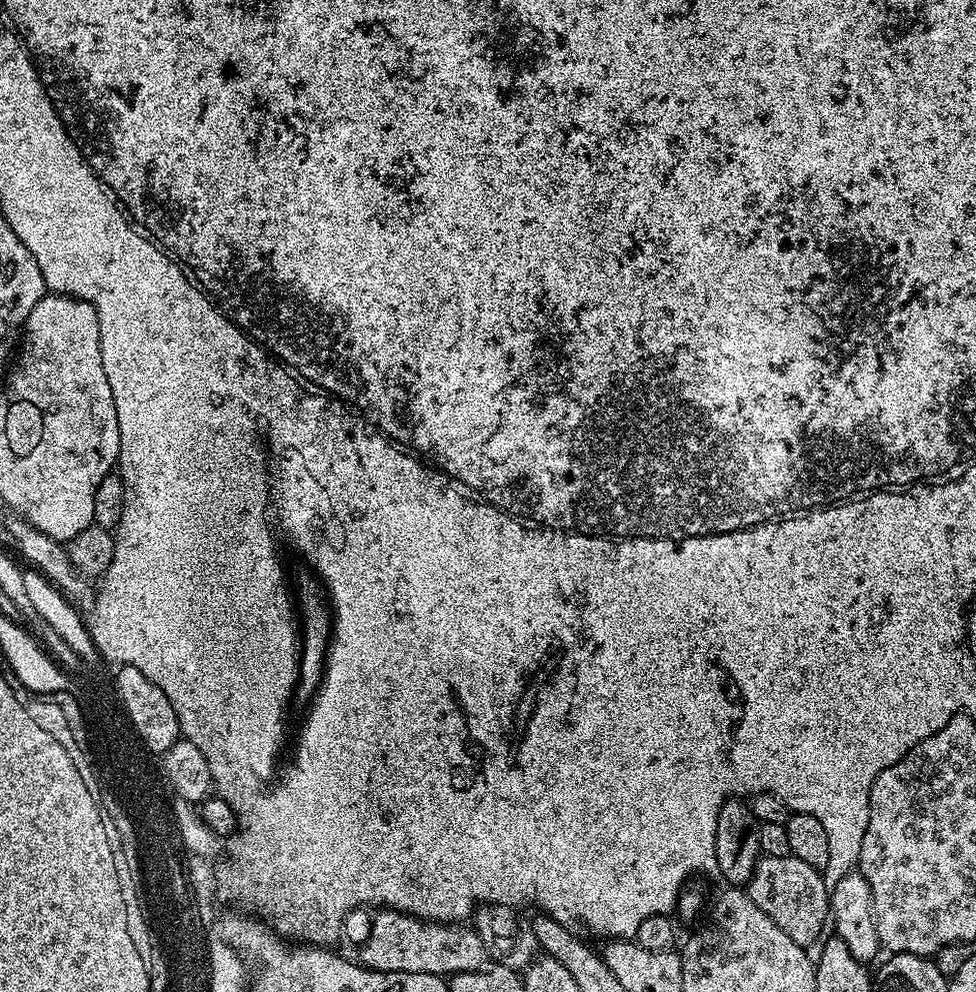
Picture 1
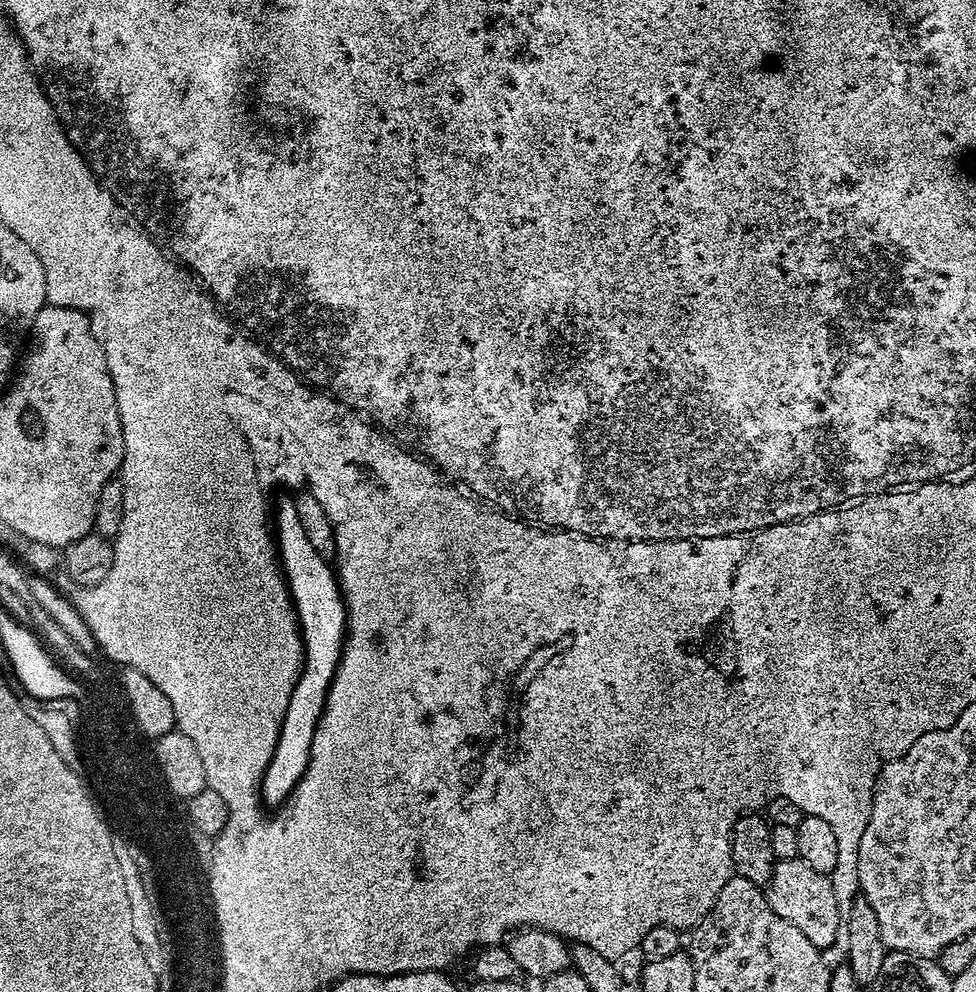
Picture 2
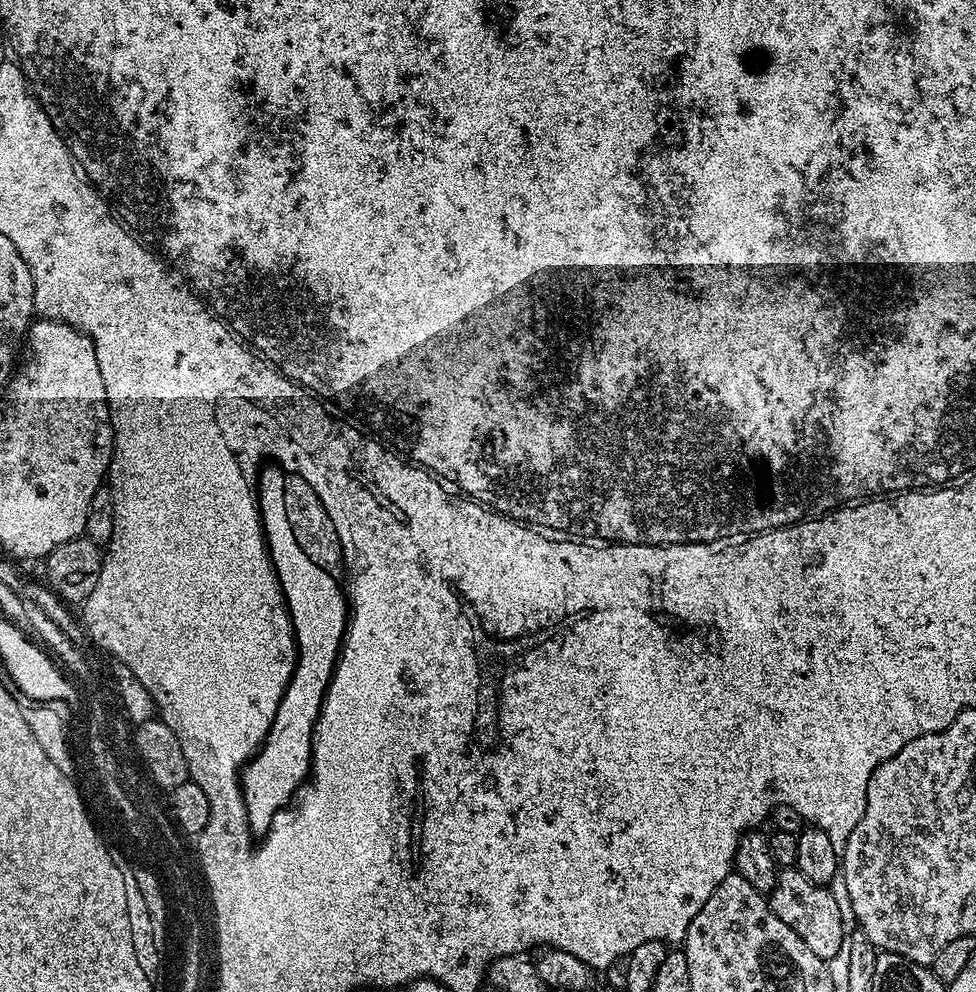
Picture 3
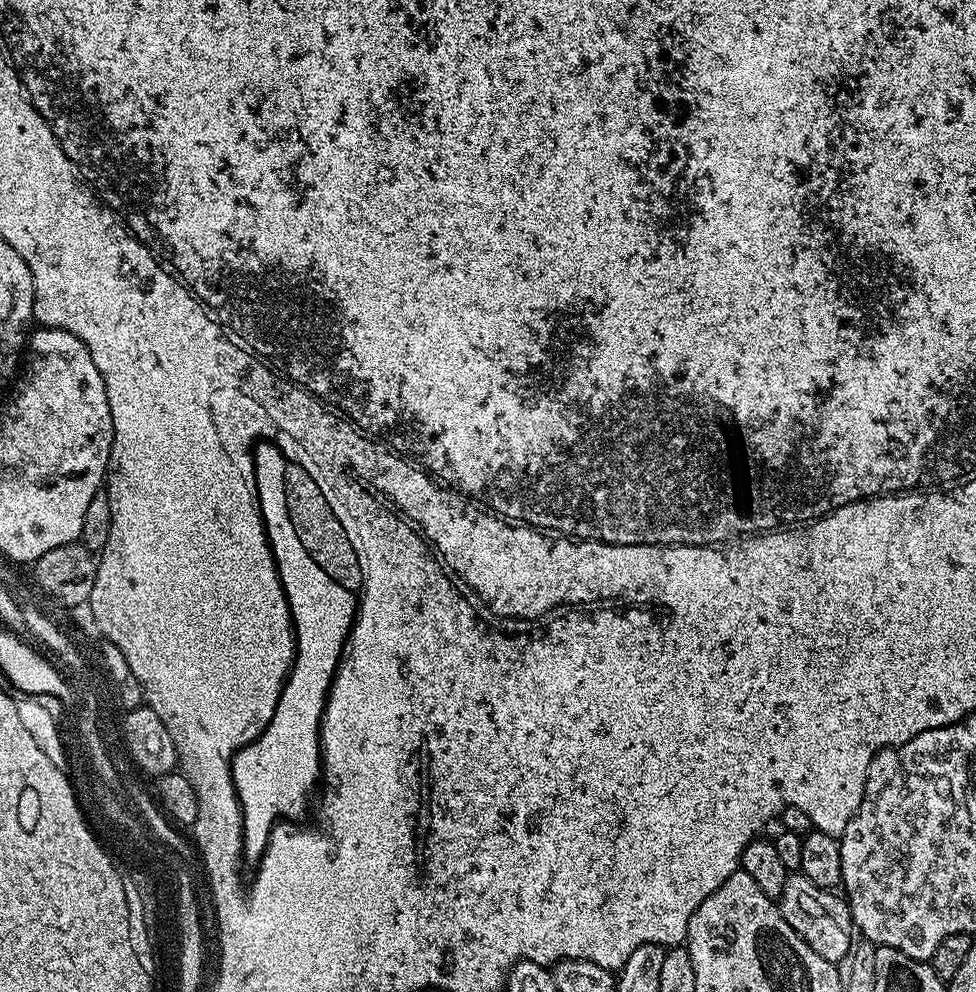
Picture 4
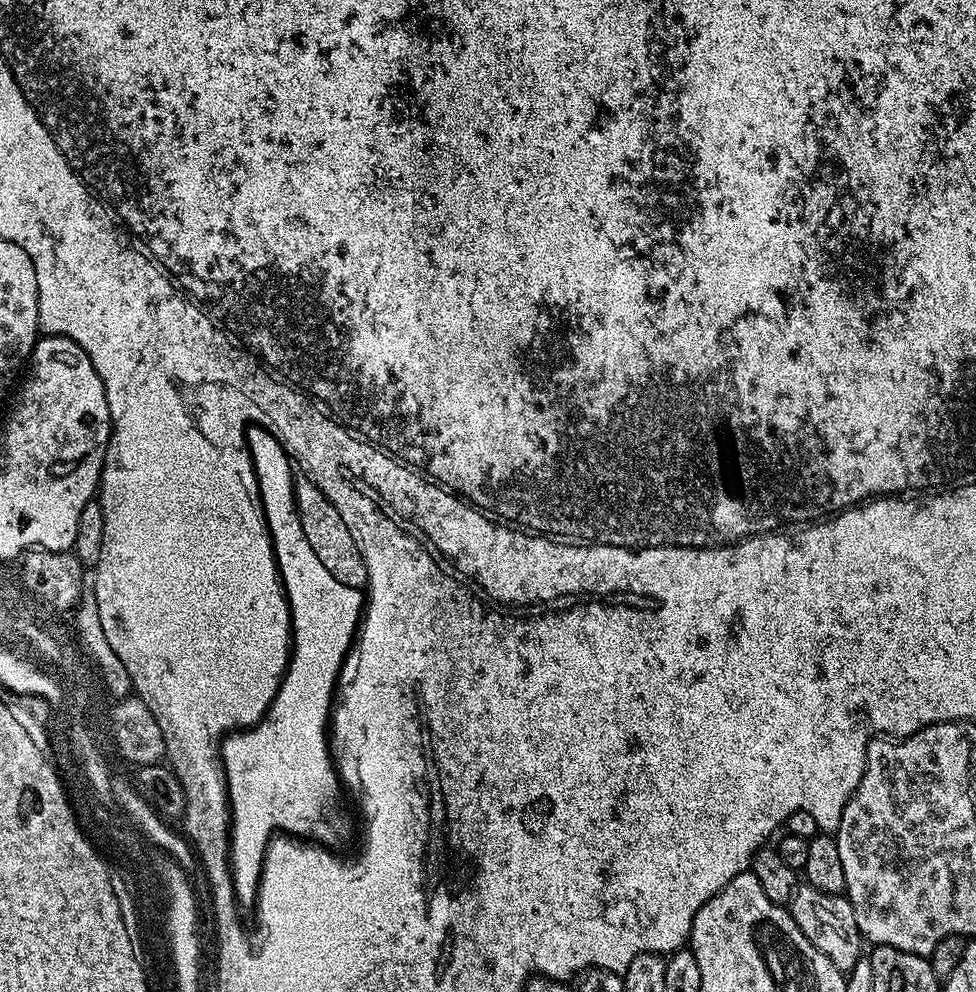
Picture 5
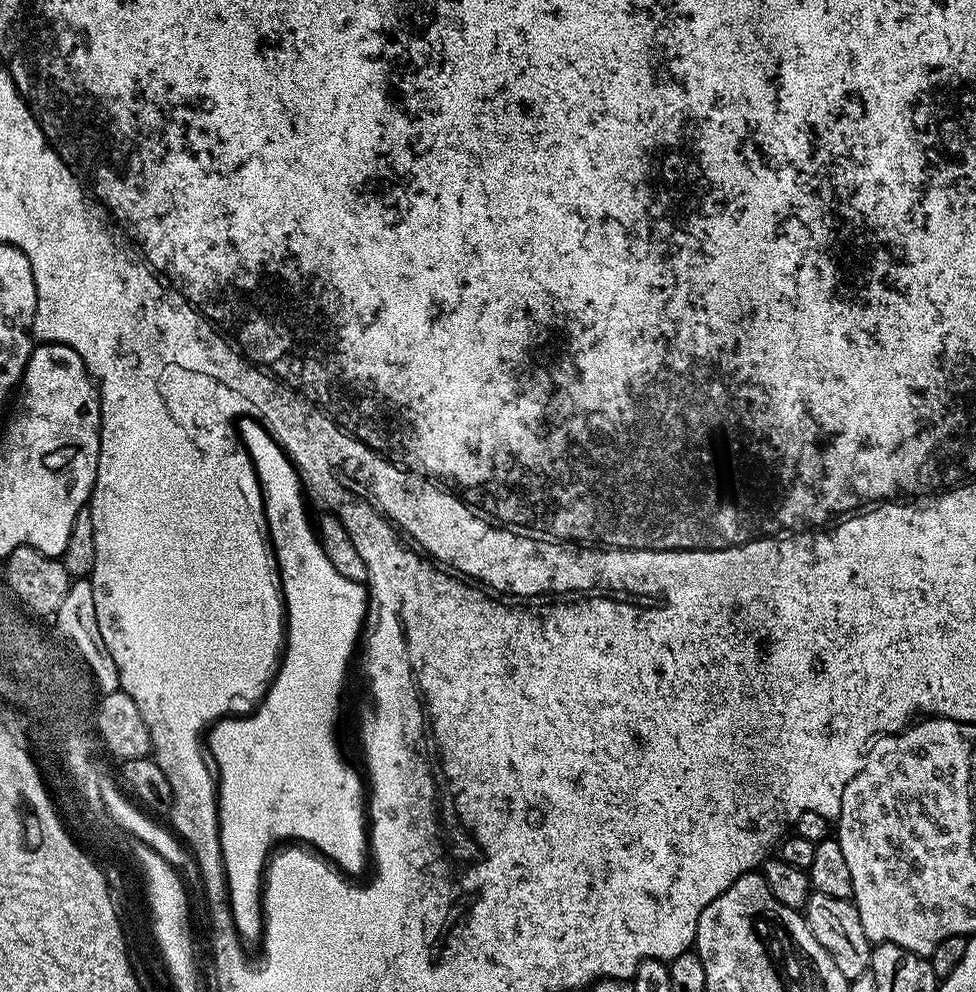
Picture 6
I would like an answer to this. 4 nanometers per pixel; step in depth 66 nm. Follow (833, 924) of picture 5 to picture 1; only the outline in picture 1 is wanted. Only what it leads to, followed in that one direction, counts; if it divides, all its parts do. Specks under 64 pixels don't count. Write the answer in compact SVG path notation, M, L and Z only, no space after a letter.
M761 855L754 874L746 886L748 897L774 921L794 942L811 946L821 939L820 931L830 920L830 888L825 883L821 869L802 862L802 858L790 855L786 858L770 858Z

